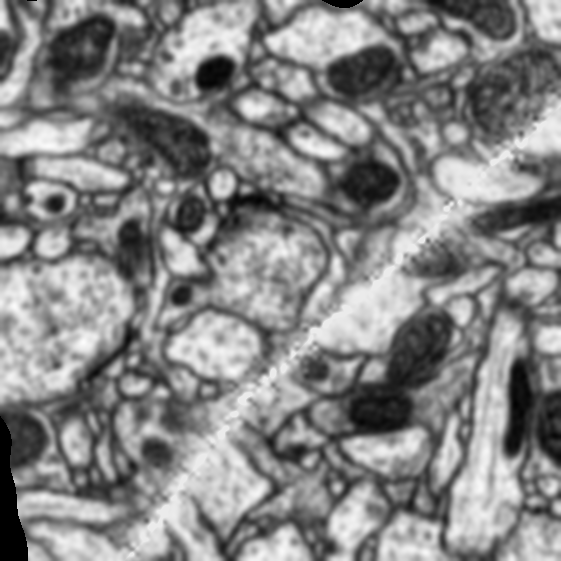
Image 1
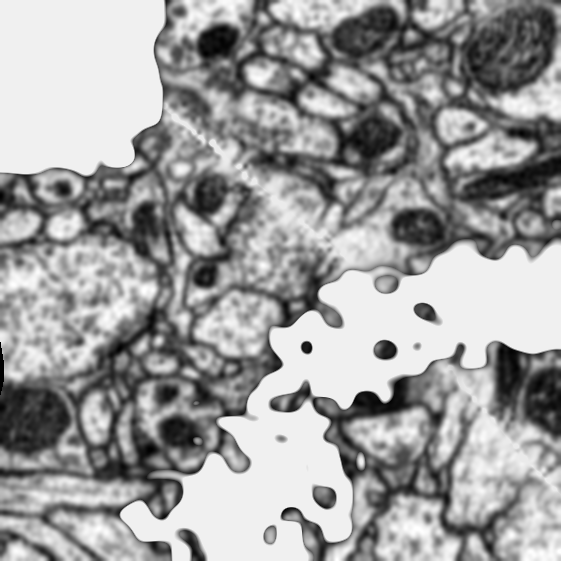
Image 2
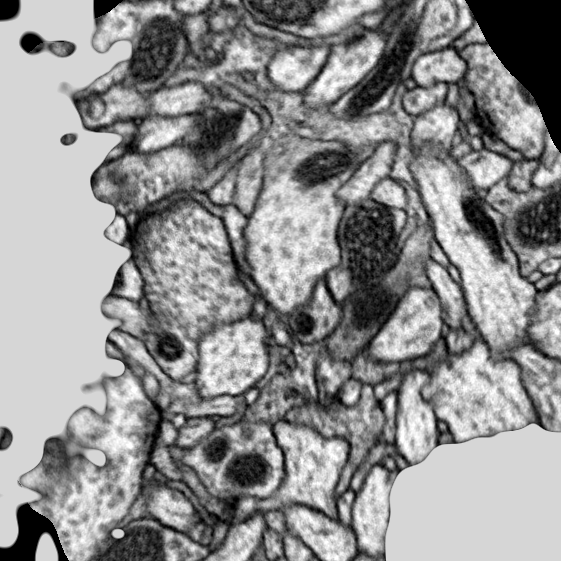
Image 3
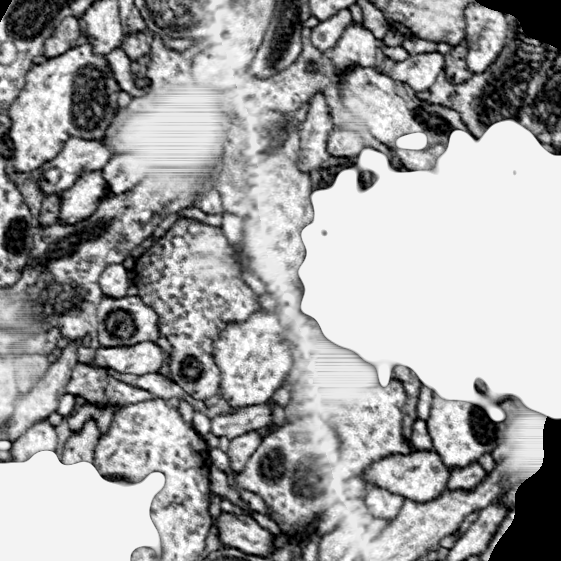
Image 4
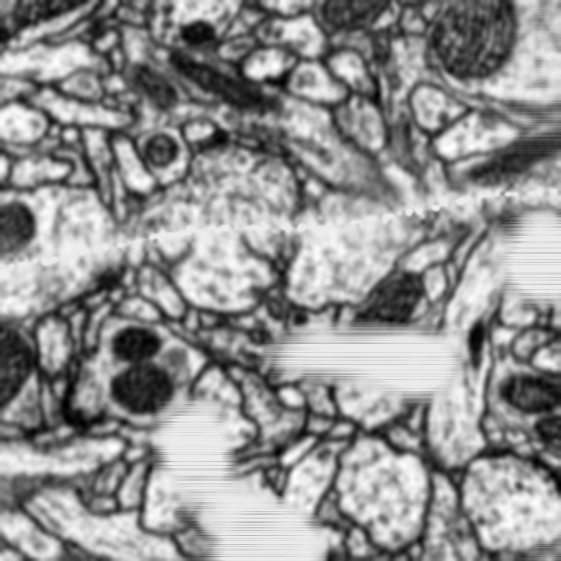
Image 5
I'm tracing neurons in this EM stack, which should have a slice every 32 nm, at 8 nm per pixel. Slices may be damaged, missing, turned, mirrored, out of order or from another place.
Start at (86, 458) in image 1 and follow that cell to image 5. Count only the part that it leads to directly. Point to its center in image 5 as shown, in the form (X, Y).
(55, 343)

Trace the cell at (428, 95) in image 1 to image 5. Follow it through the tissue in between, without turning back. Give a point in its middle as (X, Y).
(411, 22)

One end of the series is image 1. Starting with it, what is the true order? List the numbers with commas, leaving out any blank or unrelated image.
1, 2, 3, 4, 5

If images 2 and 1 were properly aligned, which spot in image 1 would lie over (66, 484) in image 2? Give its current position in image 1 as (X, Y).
(48, 500)

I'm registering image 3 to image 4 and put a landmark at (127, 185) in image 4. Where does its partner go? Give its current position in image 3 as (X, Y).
(155, 145)

